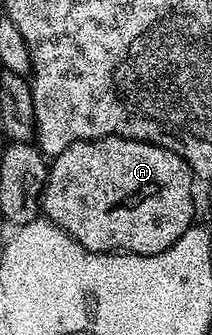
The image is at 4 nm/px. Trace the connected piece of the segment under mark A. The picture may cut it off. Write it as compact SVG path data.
M103 136L97 140L79 140L70 146L66 146L66 150L62 150L62 154L58 154L51 161L48 170L48 181L44 187L42 212L52 223L57 224L59 228L70 233L87 252L111 252L113 254L149 256L174 246L174 242L178 242L178 238L182 238L182 234L186 234L186 230L193 227L194 220L192 220L192 215L196 212L196 204L192 201L192 183L194 183L194 177L191 166L178 154L174 154L157 144L151 144L145 140L126 138L125 136Z

